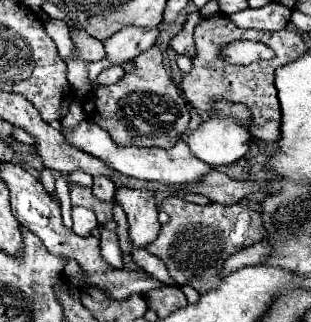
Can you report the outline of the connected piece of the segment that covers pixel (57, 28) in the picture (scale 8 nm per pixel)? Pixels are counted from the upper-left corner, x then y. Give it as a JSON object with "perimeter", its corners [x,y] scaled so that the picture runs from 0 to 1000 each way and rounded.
{"perimeter":[[[135,50],[129,56],[141,68],[141,87],[154,99],[154,112],[180,130],[186,143],[186,161],[199,180],[219,180],[225,174],[225,155],[238,155],[232,130],[225,130],[225,93],[219,93],[219,75],[206,62],[174,62],[161,50]]]}

